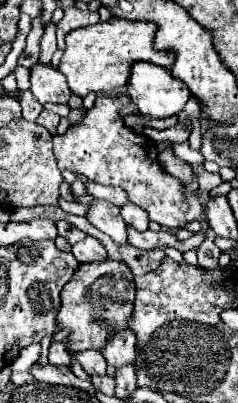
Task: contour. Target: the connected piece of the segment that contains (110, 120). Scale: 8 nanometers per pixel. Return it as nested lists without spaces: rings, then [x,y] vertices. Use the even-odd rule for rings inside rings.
[[[98,95],[94,107],[86,111],[86,117],[80,123],[68,127],[64,135],[54,135],[58,169],[68,169],[102,185],[122,187],[128,193],[128,199],[142,207],[150,215],[150,221],[162,227],[180,229],[186,223],[200,219],[204,209],[196,193],[184,195],[180,179],[160,167],[156,143],[146,135],[134,133],[122,123],[120,109],[128,105],[128,101],[130,99],[126,95]]]

